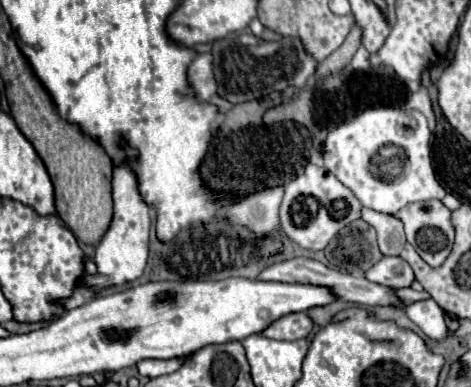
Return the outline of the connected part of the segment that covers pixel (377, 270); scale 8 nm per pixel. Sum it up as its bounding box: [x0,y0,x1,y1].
[366,257,416,289]

